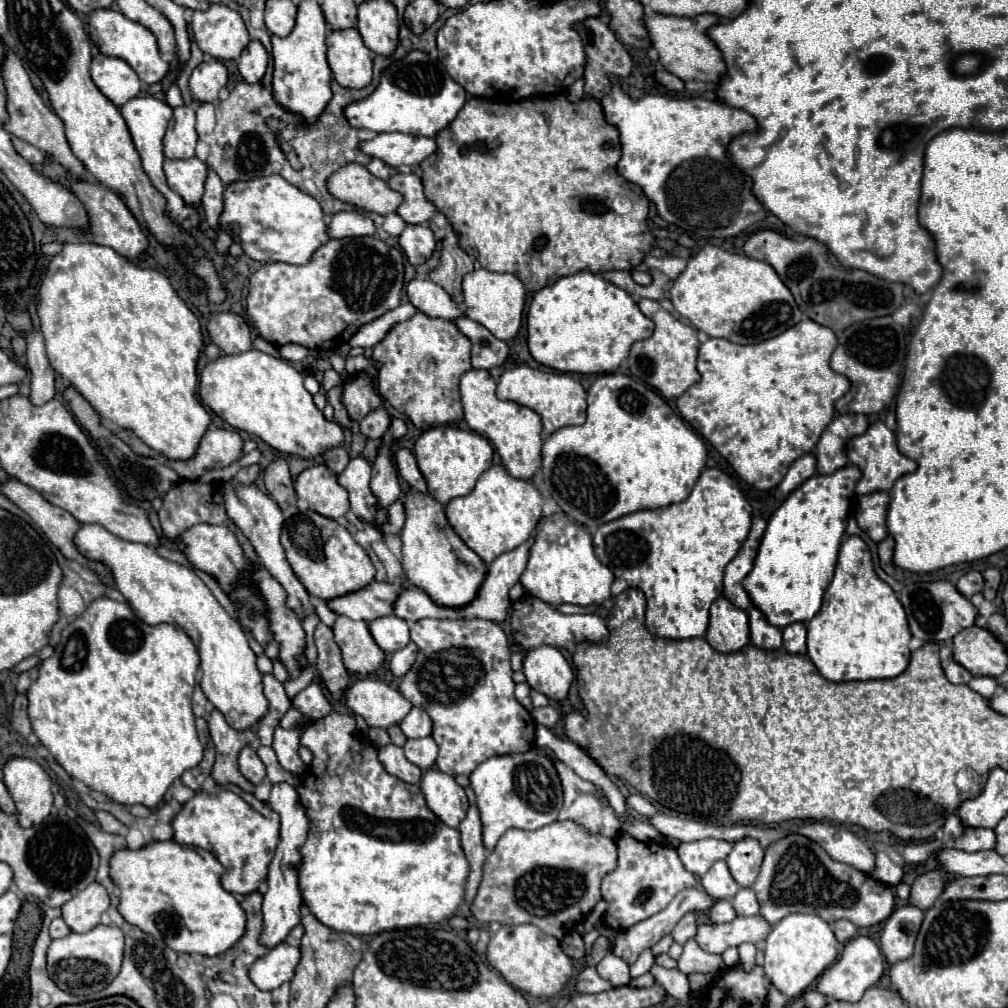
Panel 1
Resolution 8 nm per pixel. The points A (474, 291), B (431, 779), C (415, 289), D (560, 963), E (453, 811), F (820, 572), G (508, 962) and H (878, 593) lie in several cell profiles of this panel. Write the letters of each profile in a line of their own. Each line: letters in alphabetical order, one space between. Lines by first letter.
A
B E
C
D G
F
H

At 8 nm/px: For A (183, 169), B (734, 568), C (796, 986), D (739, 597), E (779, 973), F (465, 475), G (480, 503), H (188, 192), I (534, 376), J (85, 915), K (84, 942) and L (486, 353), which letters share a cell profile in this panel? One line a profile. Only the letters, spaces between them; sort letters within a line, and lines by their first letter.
A H
B D
C E
F
G
I
J
K
L

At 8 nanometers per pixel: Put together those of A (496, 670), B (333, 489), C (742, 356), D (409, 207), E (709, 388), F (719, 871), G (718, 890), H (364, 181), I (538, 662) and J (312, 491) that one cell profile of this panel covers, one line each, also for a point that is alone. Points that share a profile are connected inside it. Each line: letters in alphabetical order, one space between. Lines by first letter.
A
B J
C E
D
F G
H
I

